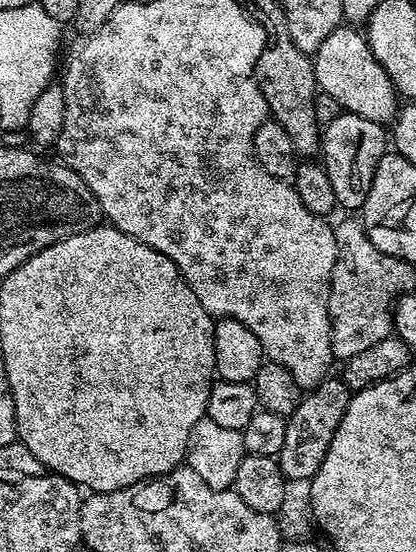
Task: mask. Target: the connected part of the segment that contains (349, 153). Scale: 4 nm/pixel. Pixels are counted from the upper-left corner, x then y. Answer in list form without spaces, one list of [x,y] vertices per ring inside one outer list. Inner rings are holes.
[[[341,111],[334,122],[323,125],[320,141],[322,163],[330,178],[330,186],[334,186],[336,203],[341,209],[363,209],[378,170],[378,162],[389,148],[390,136],[385,125],[370,122],[370,118],[362,118],[353,112]]]

